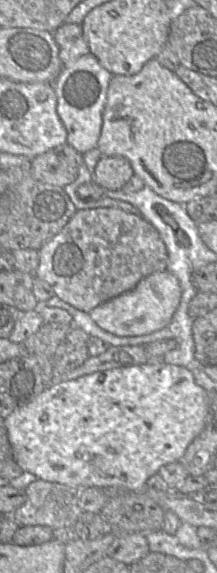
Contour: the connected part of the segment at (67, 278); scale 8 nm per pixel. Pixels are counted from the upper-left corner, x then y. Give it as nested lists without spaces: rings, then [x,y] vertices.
[[[96,208],[77,210],[65,227],[41,247],[39,250],[39,266],[36,269],[35,277],[49,283],[53,288],[55,295],[64,302],[78,310],[90,313],[94,308],[101,304],[131,290],[144,277],[154,272],[164,270],[167,270],[167,250],[159,232],[151,223],[145,220],[143,216],[137,216],[119,208]]]

